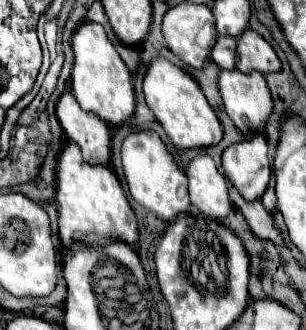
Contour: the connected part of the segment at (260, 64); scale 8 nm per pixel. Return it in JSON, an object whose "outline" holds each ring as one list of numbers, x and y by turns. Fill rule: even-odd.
{"outline":[[246,29,238,39,236,47,236,69,242,73,260,71,260,73,272,73,280,71,280,59,274,53,272,45,256,31]]}

